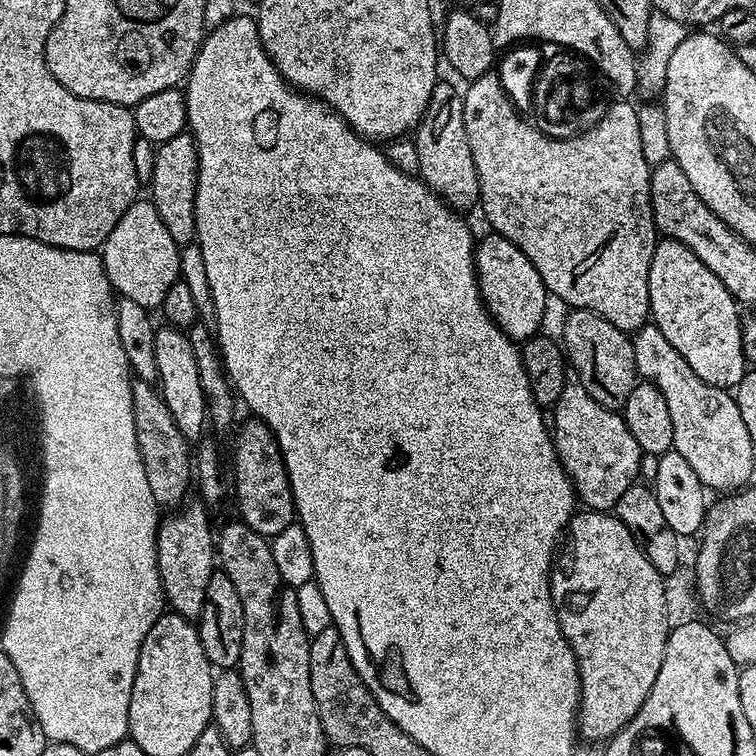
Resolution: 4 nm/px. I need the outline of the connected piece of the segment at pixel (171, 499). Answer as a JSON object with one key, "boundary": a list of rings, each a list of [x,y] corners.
{"boundary":[[[135,379],[132,384],[131,401],[134,404],[134,428],[142,454],[143,469],[150,492],[157,507],[170,510],[185,501],[185,494],[192,484],[192,450],[190,442],[175,425],[159,389],[147,380]]]}

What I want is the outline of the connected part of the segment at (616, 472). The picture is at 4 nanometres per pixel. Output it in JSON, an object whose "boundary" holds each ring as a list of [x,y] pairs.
{"boundary":[[[571,370],[564,373],[562,394],[556,400],[554,411],[556,417],[551,417],[550,424],[554,429],[556,453],[570,478],[572,488],[576,491],[577,501],[585,509],[593,512],[615,509],[618,498],[622,498],[622,494],[626,494],[626,490],[630,490],[630,486],[637,483],[639,476],[636,475],[640,472],[640,459],[642,459],[638,442],[634,442],[634,434],[630,434],[623,415],[594,402],[594,398],[586,394],[586,386],[582,386],[578,374]]]}

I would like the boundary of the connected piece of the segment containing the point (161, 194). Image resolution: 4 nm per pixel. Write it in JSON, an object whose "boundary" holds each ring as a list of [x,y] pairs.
{"boundary":[[[187,131],[178,134],[178,138],[170,138],[170,142],[162,142],[158,145],[154,158],[154,174],[150,181],[152,187],[150,199],[158,210],[158,218],[162,218],[170,238],[174,238],[177,246],[191,244],[196,239],[194,198],[199,169],[198,150]]]}

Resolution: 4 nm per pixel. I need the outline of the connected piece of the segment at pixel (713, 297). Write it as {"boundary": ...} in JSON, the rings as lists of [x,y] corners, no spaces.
{"boundary":[[[661,239],[654,250],[648,275],[650,320],[666,334],[670,346],[686,358],[690,370],[710,382],[710,386],[735,389],[746,371],[744,359],[744,325],[741,305],[718,282],[718,277],[682,242]]]}

